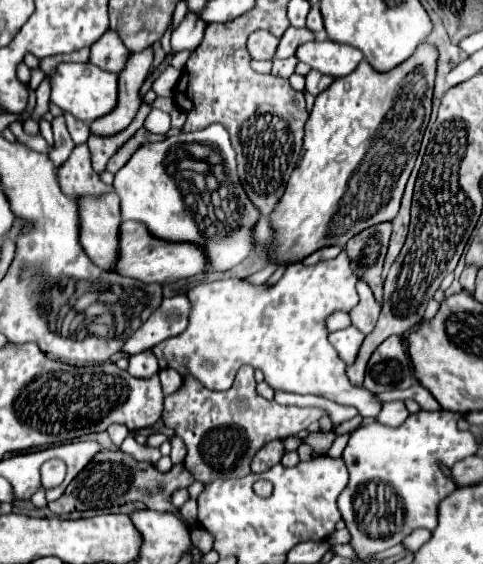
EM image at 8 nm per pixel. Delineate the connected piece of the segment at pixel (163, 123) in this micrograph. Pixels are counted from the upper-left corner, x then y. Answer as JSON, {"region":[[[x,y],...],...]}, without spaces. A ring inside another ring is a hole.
{"region":[[[152,109],[150,115],[144,121],[144,129],[150,133],[168,133],[170,129],[170,115],[160,111],[160,109]]]}

